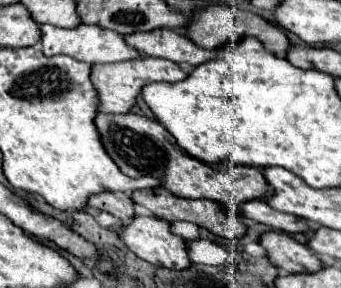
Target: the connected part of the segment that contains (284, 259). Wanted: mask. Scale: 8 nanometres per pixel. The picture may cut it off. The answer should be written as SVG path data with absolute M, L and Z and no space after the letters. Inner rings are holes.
M265 232L259 238L269 262L281 272L315 272L321 268L321 260L305 244L299 244L285 232Z

